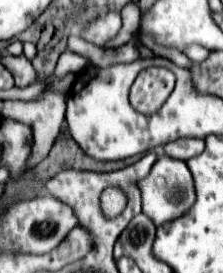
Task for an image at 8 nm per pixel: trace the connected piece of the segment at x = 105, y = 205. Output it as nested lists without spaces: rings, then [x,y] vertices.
[[[108,187],[102,193],[102,211],[106,217],[116,217],[118,213],[122,213],[124,207],[126,207],[126,195],[120,189]]]

